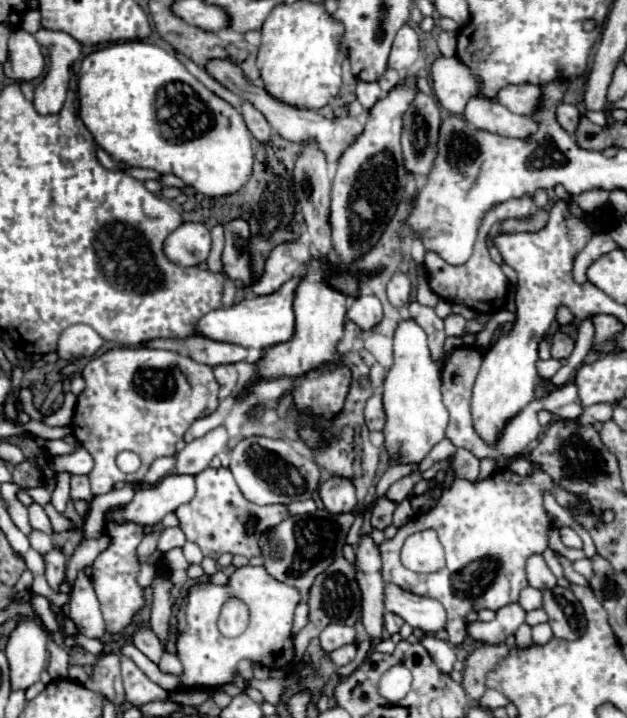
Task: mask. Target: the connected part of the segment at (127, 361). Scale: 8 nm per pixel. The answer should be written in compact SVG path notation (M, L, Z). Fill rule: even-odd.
M114 348L92 358L82 376L86 388L78 396L70 428L80 446L94 458L94 468L88 474L94 498L112 492L116 482L144 480L156 458L176 454L176 442L196 418L208 416L218 408L218 384L212 368L172 350ZM122 450L140 456L142 466L138 472L124 474L116 466L116 456Z

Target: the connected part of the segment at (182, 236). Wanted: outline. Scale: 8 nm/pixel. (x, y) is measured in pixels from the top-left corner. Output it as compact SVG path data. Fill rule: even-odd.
M186 222L164 240L164 254L180 266L196 266L210 254L210 232L202 224Z

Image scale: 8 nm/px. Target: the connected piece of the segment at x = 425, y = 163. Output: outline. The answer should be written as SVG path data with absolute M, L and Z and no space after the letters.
M422 92L404 114L402 132L402 152L404 168L416 176L428 176L432 170L432 160L436 158L436 140L440 138L440 106L436 98Z

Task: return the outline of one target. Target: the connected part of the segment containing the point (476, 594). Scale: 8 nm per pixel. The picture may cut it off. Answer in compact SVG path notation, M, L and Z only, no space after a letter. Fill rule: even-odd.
M534 466L532 476L518 476L508 470L494 472L486 480L468 482L454 478L452 486L446 488L434 508L424 514L416 514L398 534L380 544L382 556L382 578L384 582L398 584L402 590L440 600L446 608L446 634L448 642L458 646L466 640L468 632L464 618L470 610L498 610L510 602L518 602L518 594L528 586L526 580L526 558L532 554L542 554L548 548L550 520L542 506L542 492L554 492L556 500L568 508L578 502L576 496L560 490L548 474ZM420 530L436 530L440 544L446 552L446 566L436 574L416 574L402 566L400 548L404 540Z

